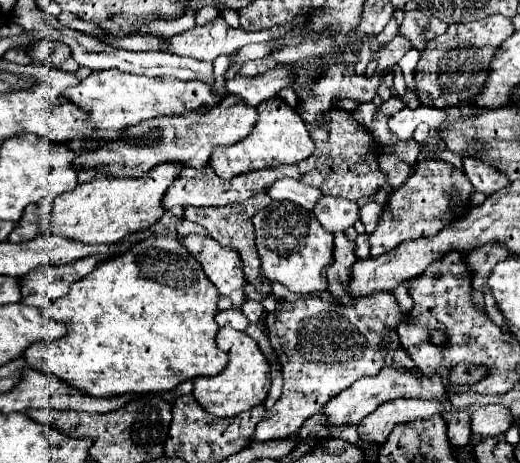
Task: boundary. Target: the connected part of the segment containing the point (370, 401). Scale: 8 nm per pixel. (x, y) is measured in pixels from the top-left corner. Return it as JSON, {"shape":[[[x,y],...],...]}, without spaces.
{"shape":[[[386,365],[376,377],[364,377],[360,381],[356,381],[350,389],[342,391],[338,397],[334,397],[326,407],[324,411],[328,413],[330,417],[330,431],[336,429],[336,427],[344,427],[344,425],[350,425],[350,423],[358,423],[362,421],[362,417],[370,415],[378,405],[382,403],[388,403],[388,401],[394,401],[394,399],[400,399],[400,397],[426,397],[430,399],[432,395],[440,397],[440,393],[444,393],[444,385],[440,381],[438,375],[434,377],[422,377],[420,381],[412,377],[410,371],[398,371],[396,365]]]}

